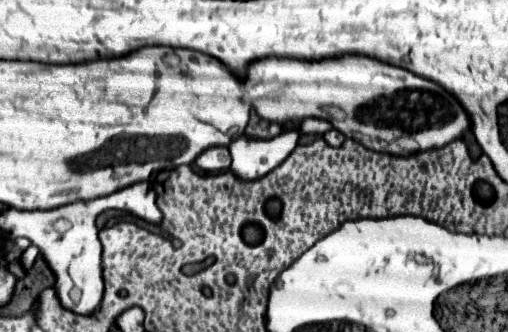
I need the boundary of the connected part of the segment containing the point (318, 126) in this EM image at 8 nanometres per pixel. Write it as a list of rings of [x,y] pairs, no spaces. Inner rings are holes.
[[[306,118],[300,124],[302,134],[324,134],[324,130],[330,128],[330,122],[322,122],[322,118]]]

